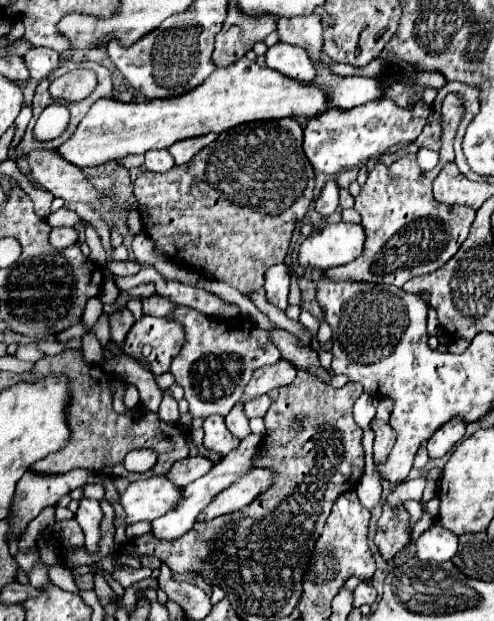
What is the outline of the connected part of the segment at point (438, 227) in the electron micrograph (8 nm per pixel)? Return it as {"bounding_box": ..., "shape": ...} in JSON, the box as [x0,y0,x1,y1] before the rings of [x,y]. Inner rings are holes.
{"bounding_box":[326,94,474,288],"shape":[[[448,94],[442,104],[442,150],[440,164],[424,172],[418,168],[416,155],[409,154],[392,162],[390,166],[378,164],[370,170],[366,184],[356,196],[354,208],[362,216],[362,226],[366,232],[366,242],[360,258],[326,270],[328,280],[348,280],[348,282],[370,282],[370,284],[394,284],[402,288],[410,278],[428,274],[444,266],[468,238],[474,210],[456,204],[440,204],[432,196],[432,182],[444,168],[444,164],[453,162],[453,148],[456,126],[464,114],[462,102],[456,94]]]}

